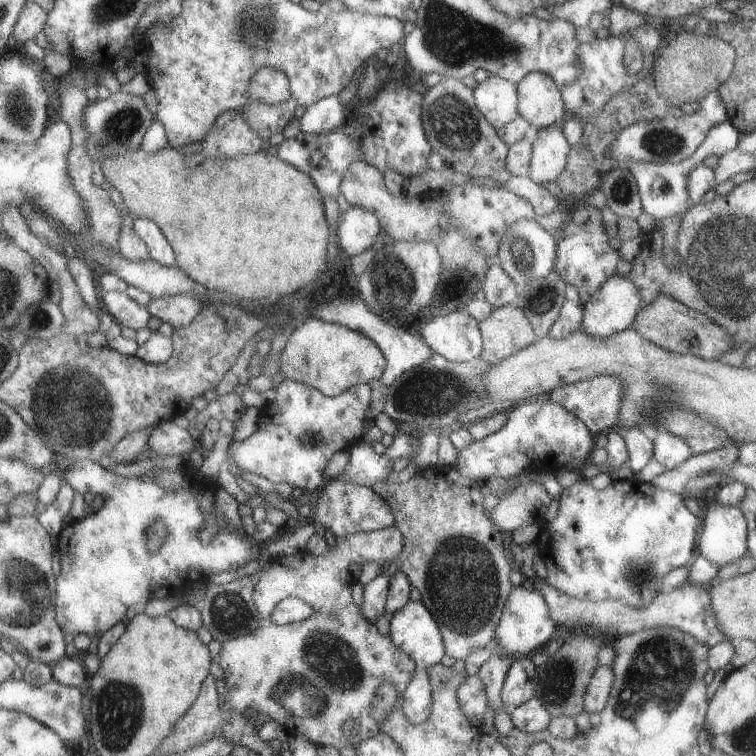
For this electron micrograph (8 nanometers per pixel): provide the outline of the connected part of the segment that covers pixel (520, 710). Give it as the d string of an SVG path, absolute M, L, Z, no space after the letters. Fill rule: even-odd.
M535 697L523 702L523 704L518 704L517 708L509 711L509 716L513 728L527 734L545 730L550 721L549 714Z

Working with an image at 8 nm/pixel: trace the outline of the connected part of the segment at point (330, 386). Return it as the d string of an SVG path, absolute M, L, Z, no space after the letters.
M306 318L291 334L279 356L279 372L283 378L310 386L323 396L333 397L348 387L371 382L381 376L385 359L379 348L363 334L339 324Z

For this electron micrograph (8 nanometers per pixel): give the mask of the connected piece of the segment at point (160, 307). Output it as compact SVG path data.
M177 295L155 297L155 300L147 308L153 316L162 322L169 322L176 329L177 327L189 326L197 318L197 315L201 314L206 305L195 296Z

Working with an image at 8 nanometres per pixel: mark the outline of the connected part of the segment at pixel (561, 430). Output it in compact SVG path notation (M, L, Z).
M548 395L520 401L507 413L505 424L493 434L457 451L453 468L471 478L485 482L488 478L510 478L525 469L540 469L556 473L564 469L580 468L594 446L594 438L588 428L571 412L553 404Z

